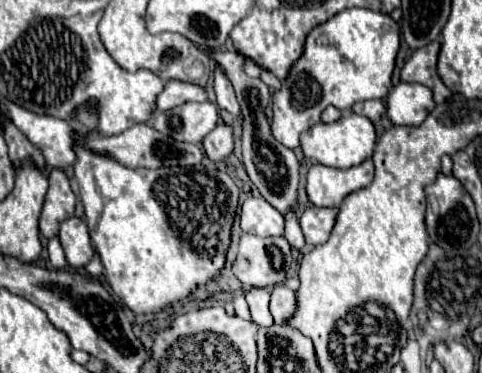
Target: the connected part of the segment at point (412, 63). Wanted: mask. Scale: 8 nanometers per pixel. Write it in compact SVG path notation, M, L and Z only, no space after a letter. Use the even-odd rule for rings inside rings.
M434 40L430 44L426 44L424 48L418 48L410 54L410 58L406 60L404 68L400 70L400 78L404 82L418 82L424 84L426 88L432 90L434 102L442 104L446 102L452 92L444 86L444 82L440 80L438 72L436 72L436 60L438 60L438 52L440 52L440 42Z

